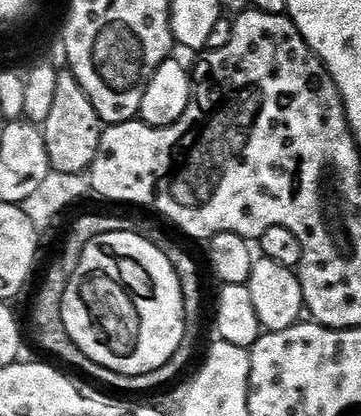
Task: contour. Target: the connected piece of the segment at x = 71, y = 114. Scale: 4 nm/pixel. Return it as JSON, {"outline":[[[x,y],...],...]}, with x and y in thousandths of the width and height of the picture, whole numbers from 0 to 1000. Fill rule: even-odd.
{"outline":[[[188,166],[172,168],[158,183],[152,243],[141,252],[141,272],[130,291],[119,298],[119,313],[130,377],[147,411],[177,421],[244,413],[269,375],[285,298],[274,272],[263,272],[263,252],[252,252],[252,233],[230,224],[230,204],[219,204],[202,173]]]}

